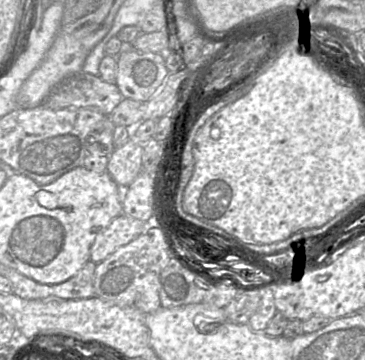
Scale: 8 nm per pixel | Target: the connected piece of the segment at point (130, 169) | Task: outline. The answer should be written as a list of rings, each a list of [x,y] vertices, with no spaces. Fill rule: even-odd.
[[[128,140],[109,156],[107,173],[120,188],[127,188],[141,172],[143,146]]]

